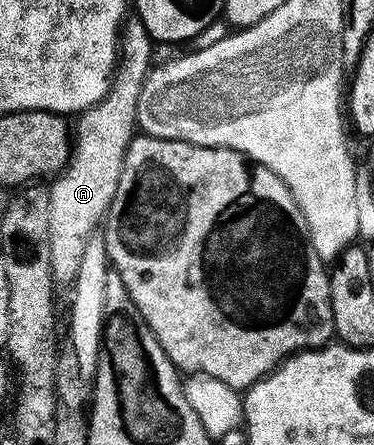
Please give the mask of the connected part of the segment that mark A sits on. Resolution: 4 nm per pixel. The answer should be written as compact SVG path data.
M130 19L123 24L120 34L120 56L110 83L110 89L92 106L85 109L77 118L76 128L72 133L72 152L70 162L65 169L53 178L49 186L49 234L51 235L51 271L53 280L60 283L73 282L74 276L78 273L84 249L88 247L88 239L99 232L104 218L110 211L110 204L114 202L116 187L120 183L122 174L122 164L126 158L126 149L130 145L130 140L136 136L136 126L138 123L138 100L142 84L146 81L146 76L151 71L152 62L150 56L153 55L155 46L152 44L150 33L144 27L144 23L137 19Z

